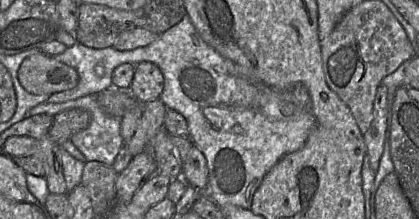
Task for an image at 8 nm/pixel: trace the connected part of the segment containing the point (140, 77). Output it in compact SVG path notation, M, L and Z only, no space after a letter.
M140 62L135 65L135 73L129 91L142 104L160 99L164 77L157 65Z

